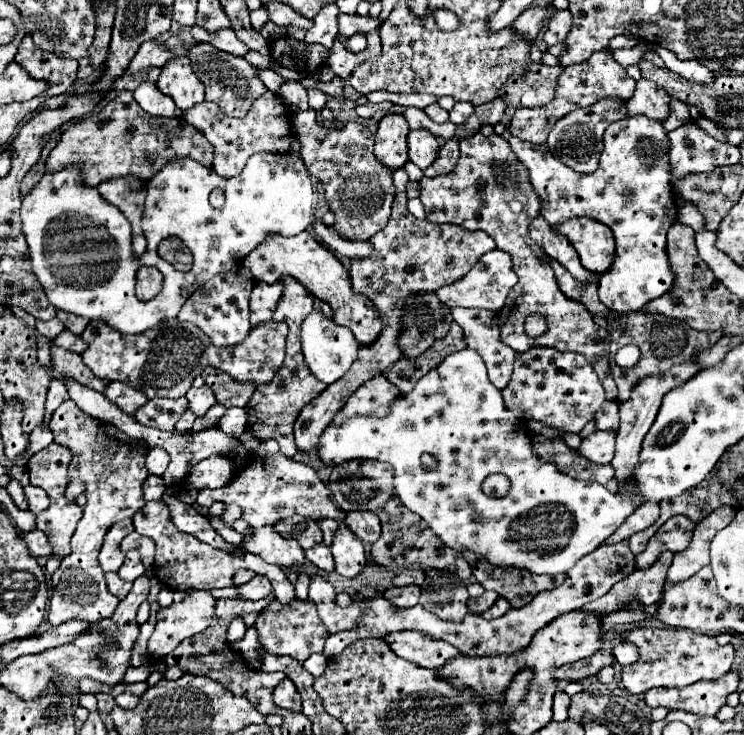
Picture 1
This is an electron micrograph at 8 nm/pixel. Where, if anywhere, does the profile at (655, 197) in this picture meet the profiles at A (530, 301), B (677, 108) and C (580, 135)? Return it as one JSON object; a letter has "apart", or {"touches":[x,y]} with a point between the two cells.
{"A":{"touches":[528,175]},"B":{"touches":[663,128]},"C":{"touches":[600,154]}}

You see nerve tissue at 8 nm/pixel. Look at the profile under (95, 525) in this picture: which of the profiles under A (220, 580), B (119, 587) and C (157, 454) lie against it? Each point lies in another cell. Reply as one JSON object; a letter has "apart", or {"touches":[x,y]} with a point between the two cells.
{"A":{"touches":[139,509]},"B":{"touches":[108,588]},"C":{"touches":[145,461]}}

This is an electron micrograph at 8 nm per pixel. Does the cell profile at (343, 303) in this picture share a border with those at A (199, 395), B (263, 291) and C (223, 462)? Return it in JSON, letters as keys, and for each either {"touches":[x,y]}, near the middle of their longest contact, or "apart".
{"A":"apart","B":{"touches":[268,283]},"C":"apart"}

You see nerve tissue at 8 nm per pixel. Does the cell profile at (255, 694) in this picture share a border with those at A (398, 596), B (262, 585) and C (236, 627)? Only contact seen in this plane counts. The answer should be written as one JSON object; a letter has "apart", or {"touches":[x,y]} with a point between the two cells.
{"A":"apart","B":{"touches":[255,600]},"C":{"touches":[228,627]}}

